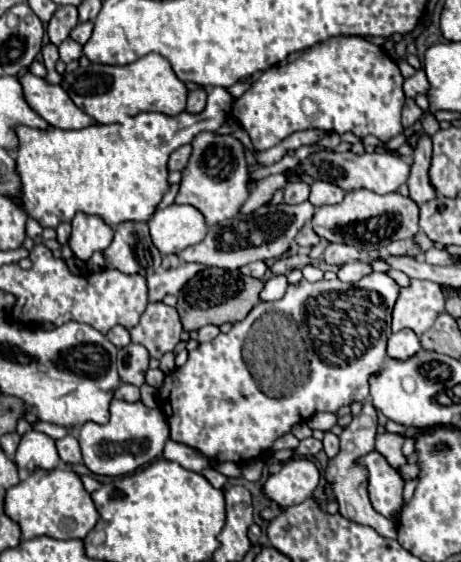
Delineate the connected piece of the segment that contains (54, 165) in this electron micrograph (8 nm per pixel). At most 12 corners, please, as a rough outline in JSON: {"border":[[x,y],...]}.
{"border":[[234,99],[78,131],[16,127],[26,213],[148,221],[168,159]]}

